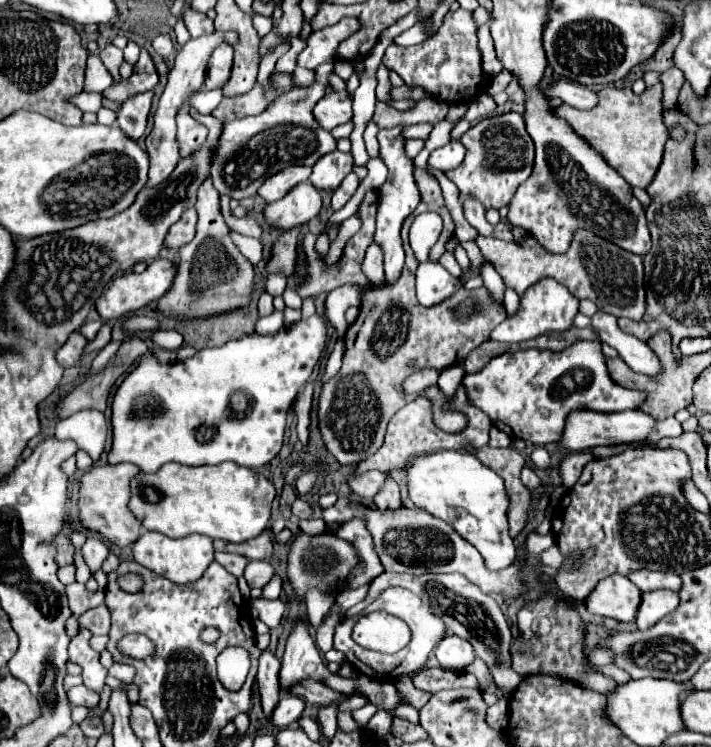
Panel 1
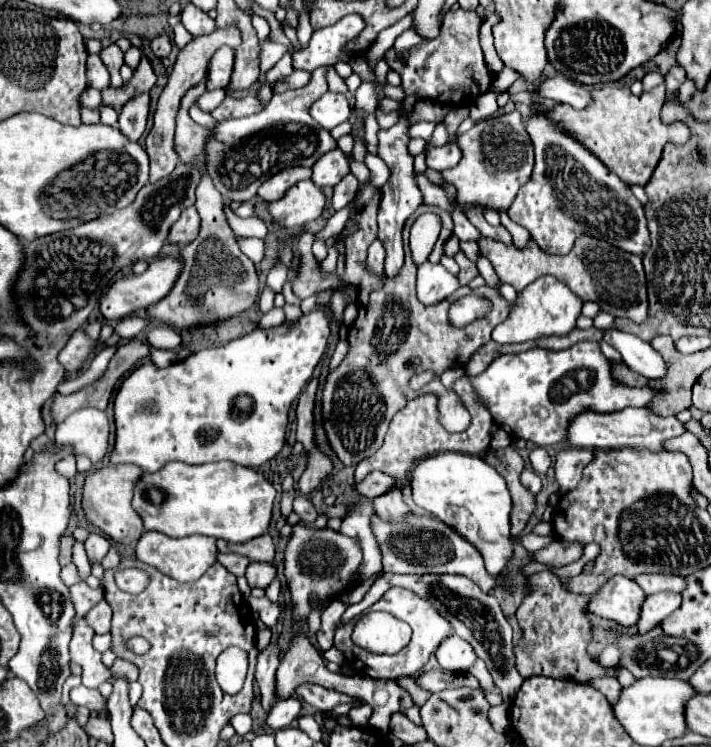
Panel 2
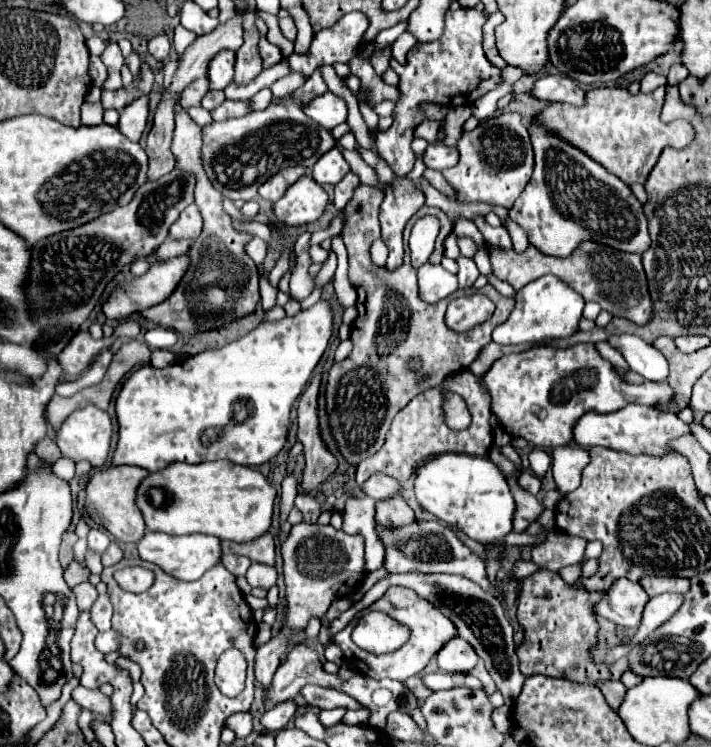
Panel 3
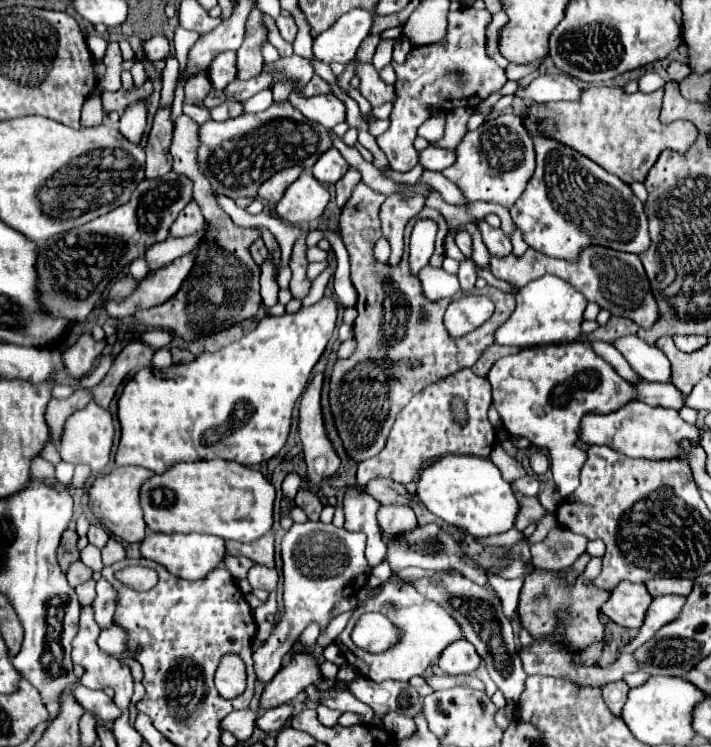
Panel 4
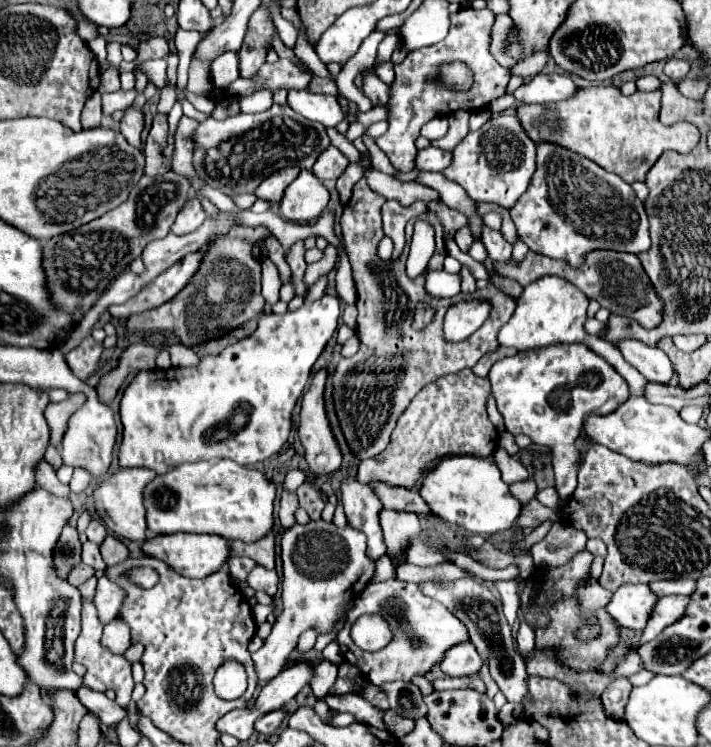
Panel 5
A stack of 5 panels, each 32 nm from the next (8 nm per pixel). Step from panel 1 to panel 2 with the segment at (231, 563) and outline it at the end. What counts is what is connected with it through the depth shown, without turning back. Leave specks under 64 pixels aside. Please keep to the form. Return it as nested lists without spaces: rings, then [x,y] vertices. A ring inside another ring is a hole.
[[[220,554],[220,556],[218,556],[218,562],[220,562],[228,572],[232,572],[234,576],[244,576],[244,572],[246,572],[246,568],[248,568],[248,564],[250,564],[250,560],[244,558],[244,556],[240,556],[240,554]]]

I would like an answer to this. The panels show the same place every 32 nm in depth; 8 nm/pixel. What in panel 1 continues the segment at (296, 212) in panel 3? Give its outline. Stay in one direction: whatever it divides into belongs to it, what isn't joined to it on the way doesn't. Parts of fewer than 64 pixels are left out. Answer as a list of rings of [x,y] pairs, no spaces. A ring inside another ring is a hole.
[[[310,182],[296,184],[282,200],[276,200],[266,206],[264,216],[270,226],[290,230],[302,224],[308,224],[314,216],[320,214],[322,196]]]

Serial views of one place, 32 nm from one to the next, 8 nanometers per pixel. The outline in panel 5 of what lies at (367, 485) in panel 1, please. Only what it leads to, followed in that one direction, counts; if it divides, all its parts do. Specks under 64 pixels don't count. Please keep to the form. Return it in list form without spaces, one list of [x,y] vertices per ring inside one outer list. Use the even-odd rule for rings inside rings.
[[[374,484],[376,494],[384,500],[384,506],[396,512],[414,512],[414,514],[430,514],[428,504],[420,498],[416,490],[406,488],[388,488],[384,484]]]

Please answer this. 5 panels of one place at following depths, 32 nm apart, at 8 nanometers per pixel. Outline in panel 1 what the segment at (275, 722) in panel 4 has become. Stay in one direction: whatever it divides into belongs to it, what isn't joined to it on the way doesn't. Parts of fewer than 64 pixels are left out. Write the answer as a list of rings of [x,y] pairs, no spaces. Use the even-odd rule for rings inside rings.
[[[292,694],[282,696],[280,702],[276,704],[272,716],[270,716],[270,722],[276,728],[290,726],[292,722],[296,722],[300,718],[302,710],[304,710],[304,700],[300,700],[298,696],[292,696]]]

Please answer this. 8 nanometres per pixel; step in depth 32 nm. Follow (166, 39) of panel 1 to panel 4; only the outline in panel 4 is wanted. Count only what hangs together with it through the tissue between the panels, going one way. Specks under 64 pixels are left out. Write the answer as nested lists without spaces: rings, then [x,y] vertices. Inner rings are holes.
[[[154,36],[142,44],[142,50],[148,60],[164,60],[170,54],[170,44],[166,36]]]

